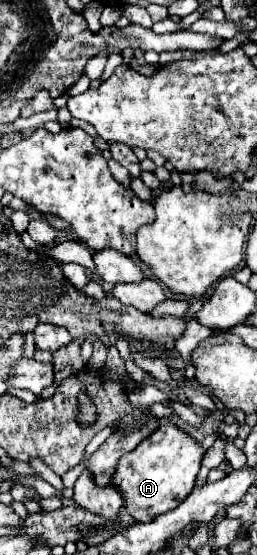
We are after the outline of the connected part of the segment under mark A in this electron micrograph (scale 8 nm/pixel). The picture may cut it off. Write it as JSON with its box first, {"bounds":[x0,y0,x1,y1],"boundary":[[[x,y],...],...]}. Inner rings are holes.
{"bounds":[111,420,201,522],"boundary":[[[163,420],[161,426],[149,434],[137,448],[125,454],[115,468],[111,486],[123,496],[123,506],[135,522],[149,522],[159,514],[165,514],[181,504],[195,488],[195,480],[201,468],[201,444],[195,442],[187,432]]]}

